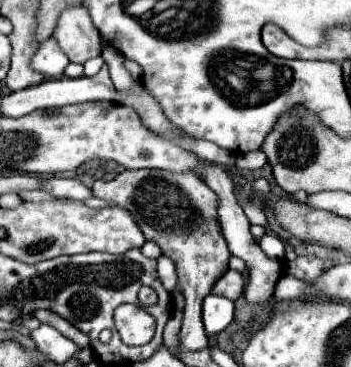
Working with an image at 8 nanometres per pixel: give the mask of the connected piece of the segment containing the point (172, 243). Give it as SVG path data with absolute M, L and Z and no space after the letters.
M124 170L114 180L96 180L92 186L92 194L114 206L120 206L132 214L136 224L140 226L146 240L152 240L160 246L162 254L170 258L176 266L178 286L186 298L184 322L180 330L180 342L184 350L204 350L208 346L208 336L202 326L202 300L210 294L214 282L228 270L228 258L232 256L226 240L222 236L222 226L218 222L218 198L216 194L200 182L198 174L192 170L186 172L168 172L168 170Z

